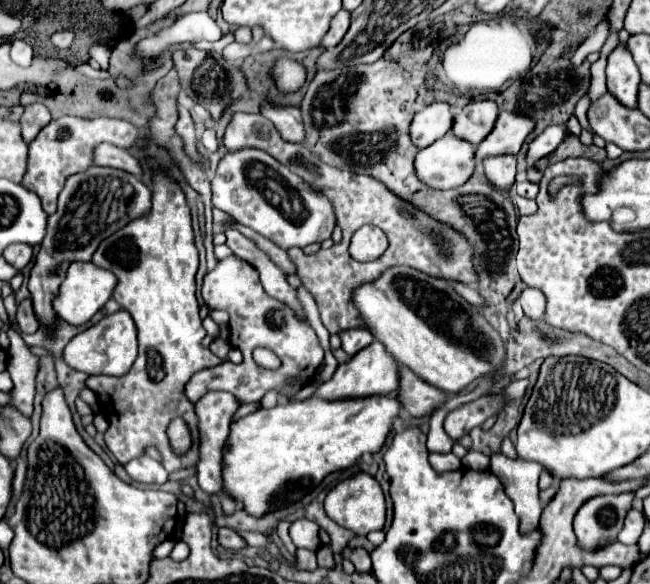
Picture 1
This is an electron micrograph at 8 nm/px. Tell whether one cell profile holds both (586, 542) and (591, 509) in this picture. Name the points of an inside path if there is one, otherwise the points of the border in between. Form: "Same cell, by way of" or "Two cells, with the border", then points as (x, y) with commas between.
Same cell, by way of (590, 536), (585, 520)

